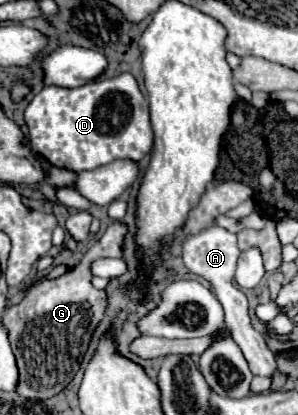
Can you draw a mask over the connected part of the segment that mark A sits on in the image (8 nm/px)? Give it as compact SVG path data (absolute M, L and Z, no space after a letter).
M208 227L196 235L186 235L182 241L182 261L184 265L194 273L200 275L202 279L206 279L212 287L212 293L216 295L216 299L220 301L222 309L224 309L224 317L226 317L226 325L232 331L232 339L236 341L236 345L240 347L240 351L244 353L250 371L254 375L274 375L276 373L276 361L274 361L274 353L270 351L268 343L264 341L262 333L256 331L250 325L250 317L248 317L248 299L246 295L234 287L234 273L236 273L236 263L240 257L240 249L236 245L236 235L226 231L224 227Z

